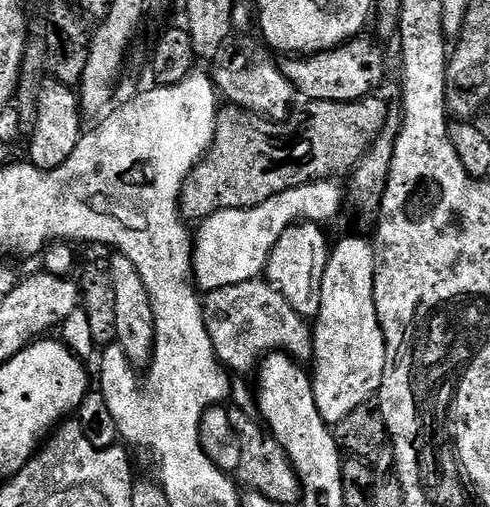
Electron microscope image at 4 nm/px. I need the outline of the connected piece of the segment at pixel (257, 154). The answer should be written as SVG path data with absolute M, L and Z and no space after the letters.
M378 97L363 99L359 103L335 101L309 101L305 108L294 110L284 123L271 123L254 117L232 105L218 114L213 143L200 162L186 177L180 198L180 216L185 221L210 219L220 211L258 207L276 195L310 183L325 183L329 179L348 176L357 162L369 152L369 146L387 126L385 103Z

